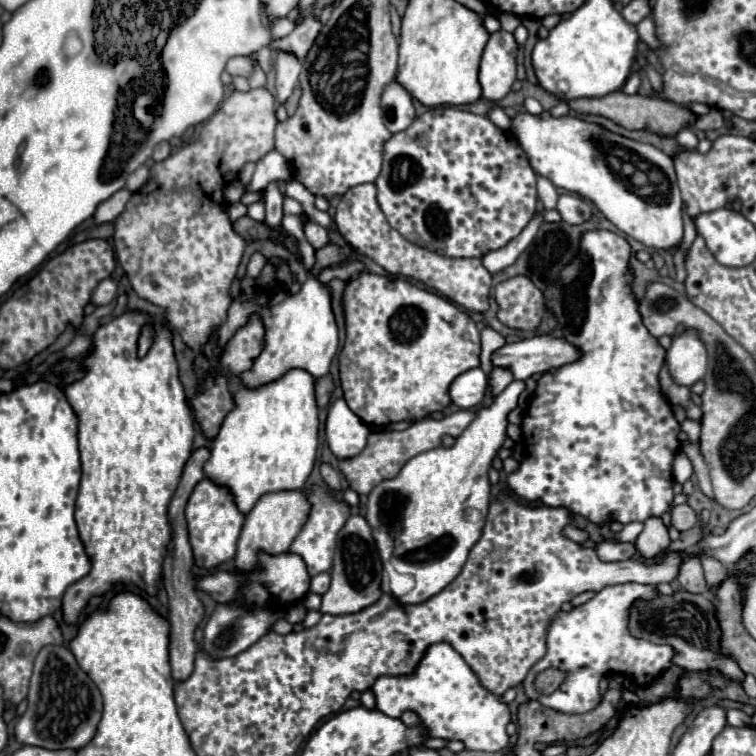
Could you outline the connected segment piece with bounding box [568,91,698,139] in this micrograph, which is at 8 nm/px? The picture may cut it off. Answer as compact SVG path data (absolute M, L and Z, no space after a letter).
M614 91L614 93L608 93L604 97L598 97L598 99L578 99L578 101L568 101L570 107L574 111L580 111L580 113L592 113L592 115L604 115L612 121L616 121L618 125L626 127L626 129L646 129L648 131L654 131L658 135L664 135L664 137L676 137L678 131L682 129L688 129L696 123L698 115L692 113L688 107L684 105L676 105L676 103L670 103L670 101L664 101L664 99L658 99L658 97L642 97L642 95L626 95L622 91Z

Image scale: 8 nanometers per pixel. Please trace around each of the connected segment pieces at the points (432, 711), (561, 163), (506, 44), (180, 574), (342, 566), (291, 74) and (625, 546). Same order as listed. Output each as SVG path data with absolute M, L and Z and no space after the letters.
M448 643L432 645L410 677L380 677L372 691L376 695L376 709L388 717L400 717L406 709L416 711L422 725L430 725L432 737L464 741L470 751L500 751L508 747L508 705L482 689L474 671Z
M528 111L516 113L510 119L510 133L518 139L536 175L550 179L560 189L572 191L580 195L582 199L592 201L602 211L602 215L608 217L622 233L634 237L636 241L652 249L676 251L680 247L682 237L684 237L682 197L680 197L680 189L676 183L676 171L674 171L674 163L670 155L662 153L660 149L652 145L638 143L634 139L612 133L598 123L584 121L572 115L552 117L550 111L542 111L540 115L532 115Z
M500 29L490 35L480 63L482 97L498 101L512 89L516 81L516 57L518 43L512 33Z
M200 447L196 451L192 451L184 473L180 477L180 483L172 495L170 507L168 507L168 517L172 523L172 539L168 543L168 553L164 559L164 587L168 591L168 607L170 607L170 623L172 623L172 643L170 643L170 665L172 665L172 677L174 681L184 681L190 677L190 673L194 671L194 659L196 659L196 651L198 645L194 643L194 629L200 625L202 617L204 617L204 609L200 599L196 597L196 589L194 589L194 581L192 581L192 547L188 541L188 529L186 529L186 519L184 519L184 507L186 501L192 493L192 489L196 487L198 481L204 479L204 463L210 457L210 449L208 447Z
M352 515L338 533L338 545L332 565L332 583L330 589L322 595L320 613L346 615L362 611L370 607L374 601L378 601L378 597L382 597L380 583L382 583L382 561L372 537L372 529L370 525L366 525L366 519L362 515Z
M278 51L274 69L276 69L278 101L284 103L290 97L292 89L296 87L296 83L298 83L298 75L300 75L302 63L300 63L300 59L294 53L290 53L290 51Z
M602 541L596 547L598 559L600 561L626 561L636 553L634 543L612 543L612 541Z

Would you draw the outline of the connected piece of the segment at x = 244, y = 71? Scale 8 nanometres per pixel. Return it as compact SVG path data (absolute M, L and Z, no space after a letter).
M232 57L228 59L226 63L226 71L230 75L242 75L242 77L248 77L250 71L252 71L252 61L248 57Z

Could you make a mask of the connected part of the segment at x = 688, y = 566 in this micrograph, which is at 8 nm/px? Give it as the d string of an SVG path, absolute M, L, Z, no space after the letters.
M688 557L682 563L682 569L678 573L678 583L688 593L706 593L708 591L708 585L706 585L706 579L704 579L704 571L702 571L700 559Z

